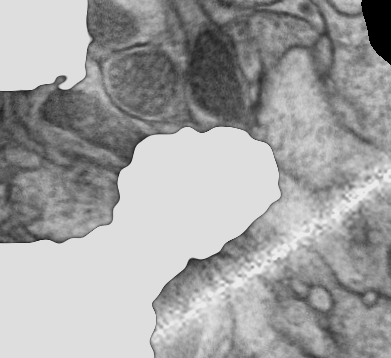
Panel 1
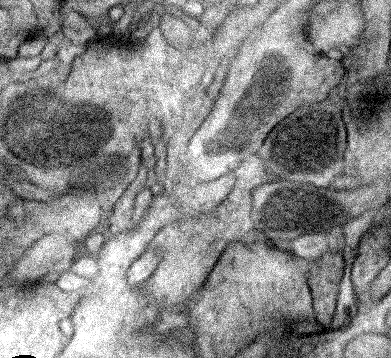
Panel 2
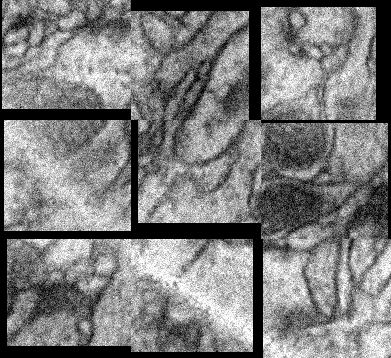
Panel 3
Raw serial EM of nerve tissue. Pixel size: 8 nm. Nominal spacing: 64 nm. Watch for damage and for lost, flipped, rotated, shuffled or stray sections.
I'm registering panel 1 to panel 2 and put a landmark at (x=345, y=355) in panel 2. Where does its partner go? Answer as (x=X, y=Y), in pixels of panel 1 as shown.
(x=348, y=11)

